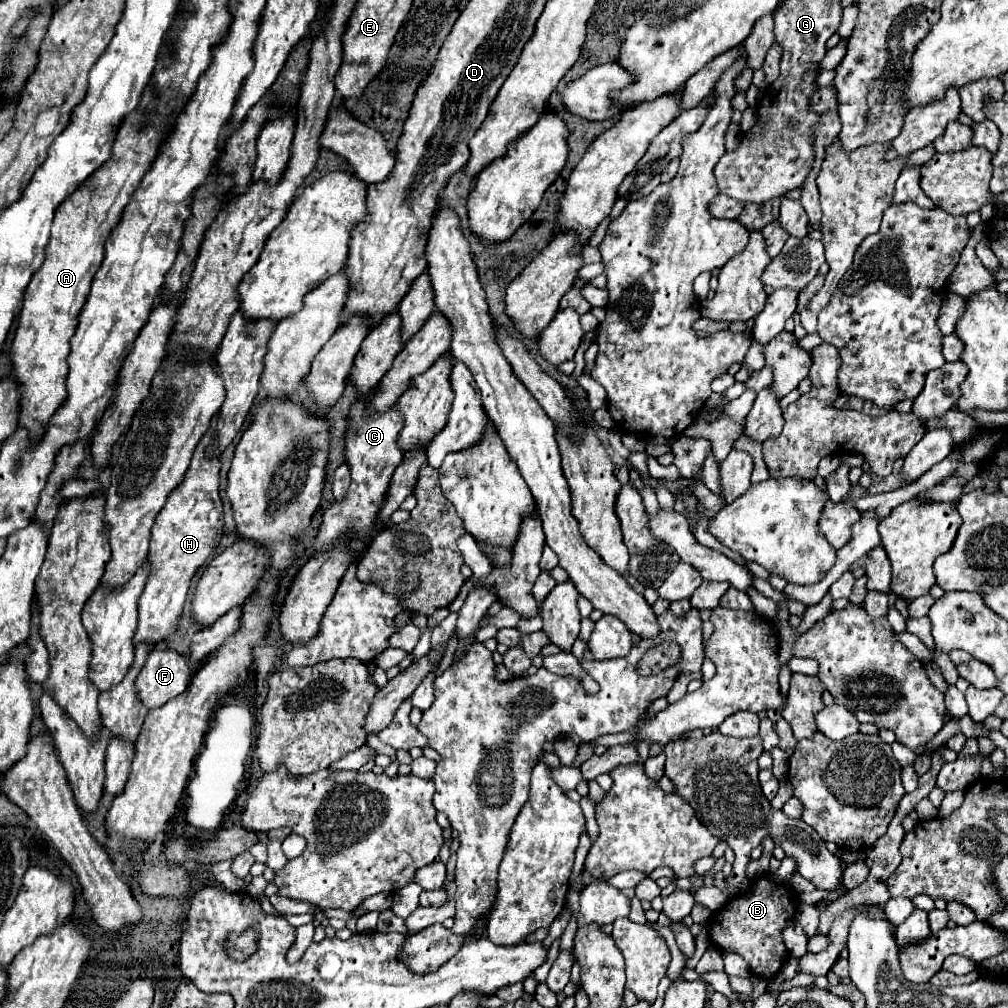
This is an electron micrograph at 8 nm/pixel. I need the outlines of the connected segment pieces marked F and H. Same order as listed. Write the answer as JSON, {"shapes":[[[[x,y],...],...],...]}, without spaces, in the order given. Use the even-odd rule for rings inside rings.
{"shapes":[[[[153,649],[135,681],[135,689],[141,703],[147,709],[155,709],[181,695],[189,681],[191,667],[183,655],[169,649]]],[[[211,431],[199,441],[191,459],[189,471],[183,483],[169,495],[165,507],[155,519],[149,543],[151,575],[143,587],[143,595],[137,603],[137,631],[133,635],[133,647],[139,643],[157,645],[169,639],[179,625],[185,597],[191,585],[191,577],[205,563],[205,559],[217,547],[217,535],[223,529],[223,503],[219,497],[219,457],[207,459],[203,455]]]]}

